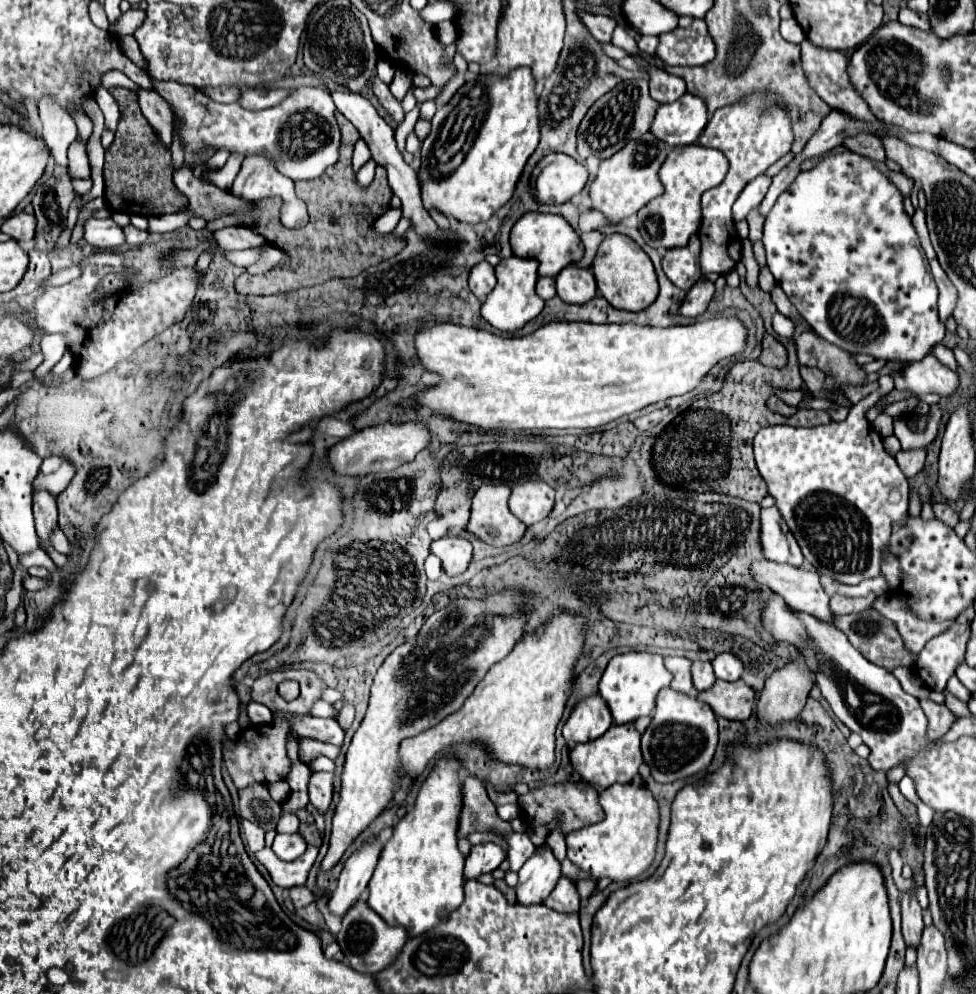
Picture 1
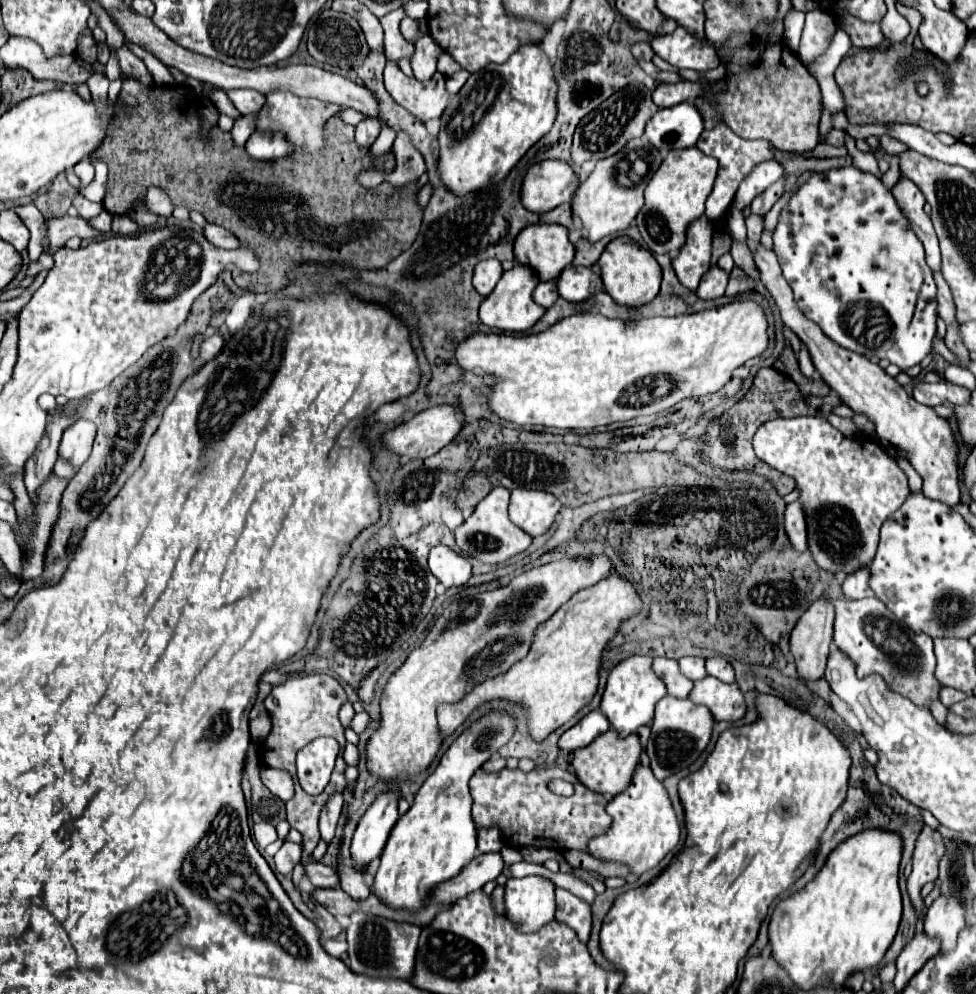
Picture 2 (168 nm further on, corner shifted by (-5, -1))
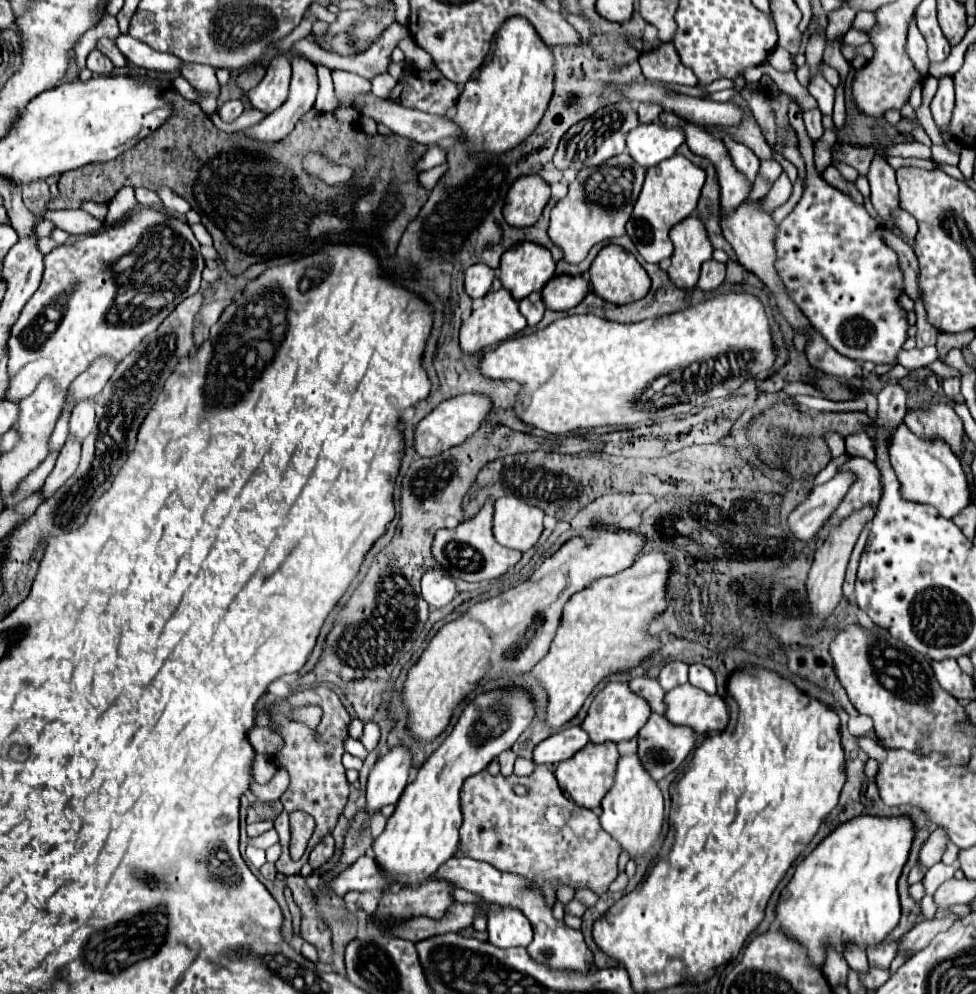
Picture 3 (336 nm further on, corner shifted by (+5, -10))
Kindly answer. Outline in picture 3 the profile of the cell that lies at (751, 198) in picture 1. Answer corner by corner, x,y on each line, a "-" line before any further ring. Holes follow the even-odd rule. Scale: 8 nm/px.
724,136
722,140
724,140
724,146
730,150
730,156
732,156
732,160
734,160
734,166
736,166
740,172
744,172
748,180
754,182
754,178
756,178
756,174
758,174
758,166
760,166
756,154
754,154
748,146
736,142
736,140
730,138
730,136

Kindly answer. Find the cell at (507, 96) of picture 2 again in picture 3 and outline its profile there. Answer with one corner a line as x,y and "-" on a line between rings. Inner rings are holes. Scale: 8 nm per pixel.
508,18
494,36
496,46
482,68
464,84
450,118
462,128
472,152
506,152
534,132
552,98
554,56
534,26
522,18

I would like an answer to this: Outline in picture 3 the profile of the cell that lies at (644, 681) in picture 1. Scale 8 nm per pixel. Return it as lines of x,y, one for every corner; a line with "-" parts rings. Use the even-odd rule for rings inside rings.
610,682
598,696
592,700
590,710
582,722
582,730
588,732
590,742
602,744
602,742
620,742
620,740
632,740
640,728
648,722
650,718
650,706
644,698
638,694
630,692
626,682

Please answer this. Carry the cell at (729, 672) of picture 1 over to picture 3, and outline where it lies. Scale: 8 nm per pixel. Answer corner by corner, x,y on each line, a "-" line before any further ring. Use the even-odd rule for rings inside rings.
692,664
688,670
688,682
696,688
704,690
706,694
716,694
716,680
708,666
704,664

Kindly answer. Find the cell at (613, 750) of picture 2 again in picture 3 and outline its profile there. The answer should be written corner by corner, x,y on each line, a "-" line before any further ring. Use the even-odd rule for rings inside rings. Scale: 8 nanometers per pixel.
602,742
602,744
586,744
578,754
574,754
574,758
568,758
566,762
560,762
556,766
556,780
560,784
560,790
574,800
578,806
584,808
598,808
602,798
606,796
606,792
610,790
610,786
614,784
614,770
616,770
616,762
618,762
620,754
616,750
614,742

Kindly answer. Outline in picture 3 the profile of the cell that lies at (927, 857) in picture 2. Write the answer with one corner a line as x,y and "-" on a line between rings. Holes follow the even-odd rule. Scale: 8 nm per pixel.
936,828
930,838
926,840
926,844
922,846
920,850
920,864
922,866
934,866
940,862
944,850
946,850
946,844
948,844
950,838
946,838
946,830
942,828

